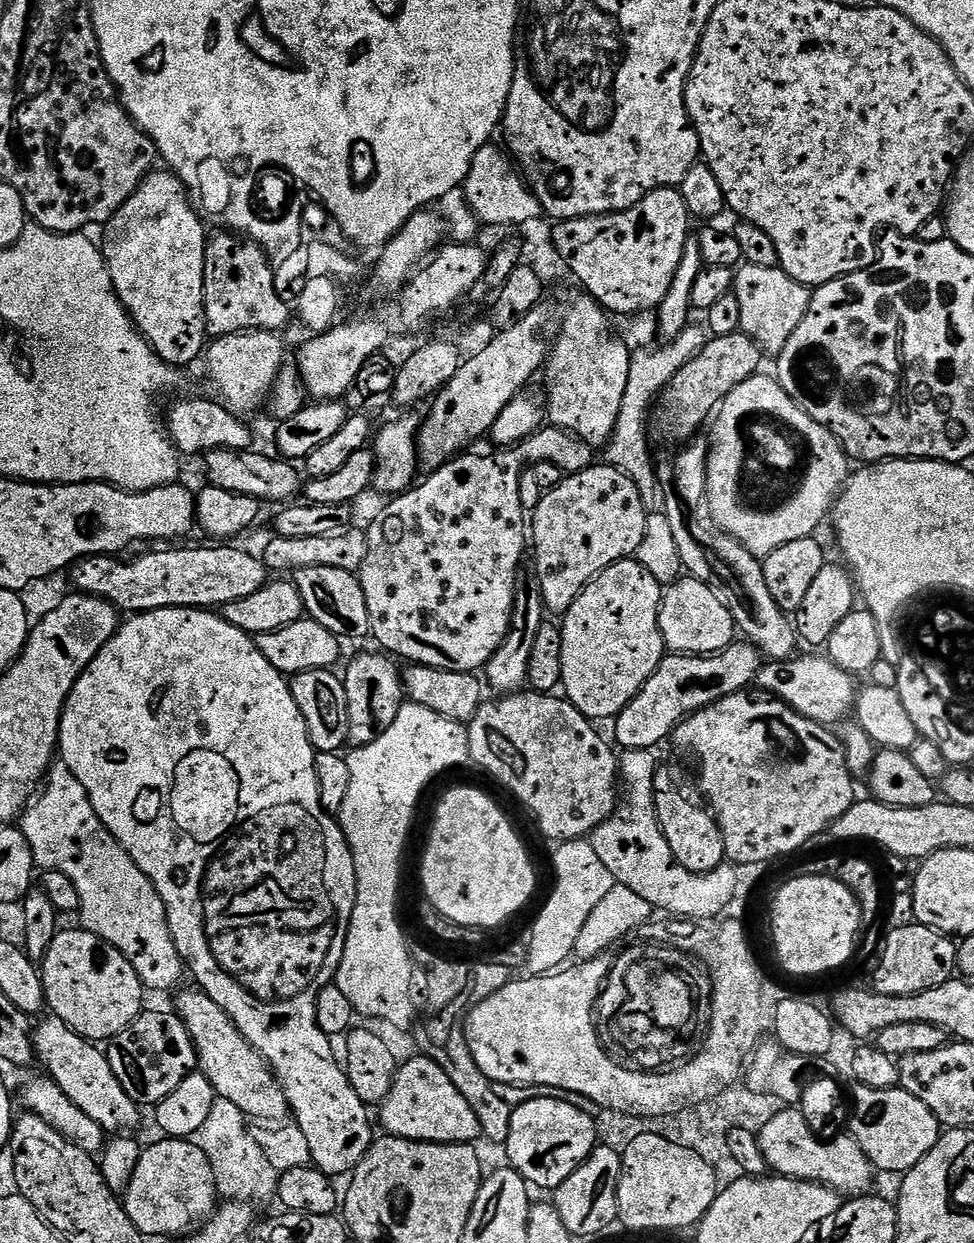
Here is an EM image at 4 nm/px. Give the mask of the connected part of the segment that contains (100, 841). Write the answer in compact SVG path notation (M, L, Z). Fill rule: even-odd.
M63 762L53 763L42 791L29 803L18 827L24 833L32 857L36 859L37 869L61 872L66 874L66 878L70 878L70 882L74 882L74 890L78 890L80 899L79 923L84 931L94 933L110 946L117 948L128 959L130 966L134 966L138 978L149 993L168 992L186 976L186 965L178 954L178 946L174 946L174 938L170 934L166 918L166 906L158 890L152 885L152 880L146 878L142 870L138 870L134 858L126 854L114 834L106 830L90 802L86 786L82 786L78 778L74 778L74 774Z

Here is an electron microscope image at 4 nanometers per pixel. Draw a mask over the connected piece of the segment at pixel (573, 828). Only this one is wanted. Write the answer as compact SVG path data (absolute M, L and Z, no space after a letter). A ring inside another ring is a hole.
M521 690L492 699L481 704L478 711L474 714L474 718L468 721L466 725L468 729L468 754L471 763L473 765L476 763L480 768L485 768L498 783L505 784L505 786L536 815L536 824L540 827L541 834L544 835L546 839L552 840L551 842L578 840L587 837L600 823L604 823L607 819L610 819L612 813L618 808L618 796L616 800L616 786L618 790L618 756L615 751L612 753L613 745L611 743L608 745L607 742L596 733L597 725L589 720L588 717L582 715L568 699L560 694Z

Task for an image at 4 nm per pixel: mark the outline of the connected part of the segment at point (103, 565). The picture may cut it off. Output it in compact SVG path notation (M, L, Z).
M172 546L169 552L148 552L129 564L123 564L120 558L107 556L90 556L75 565L70 575L76 583L75 591L86 596L96 596L114 605L121 613L153 612L159 608L203 608L216 610L238 598L250 598L264 584L269 583L270 573L259 555L251 556L236 546L212 546L216 548L180 548Z

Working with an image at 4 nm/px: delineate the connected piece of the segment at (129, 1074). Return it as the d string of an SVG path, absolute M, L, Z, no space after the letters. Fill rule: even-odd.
M141 1011L126 1030L113 1036L106 1044L106 1055L110 1070L114 1070L114 1078L122 1082L122 1090L126 1090L135 1104L141 1106L159 1104L166 1094L171 1094L181 1084L182 1078L198 1068L196 1044L175 1011L148 1011Z

